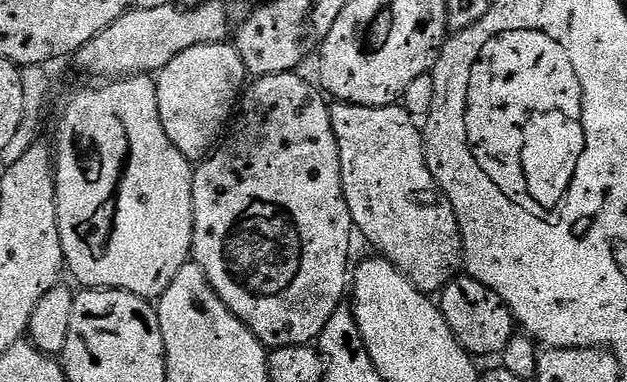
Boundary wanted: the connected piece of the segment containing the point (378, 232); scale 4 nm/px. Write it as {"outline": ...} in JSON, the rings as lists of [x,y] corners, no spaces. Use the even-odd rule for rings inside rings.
{"outline":[[[352,103],[329,104],[330,120],[340,153],[342,188],[357,234],[363,235],[381,258],[394,264],[423,293],[438,293],[463,270],[462,234],[456,213],[426,164],[424,135],[405,107],[356,107]]]}

